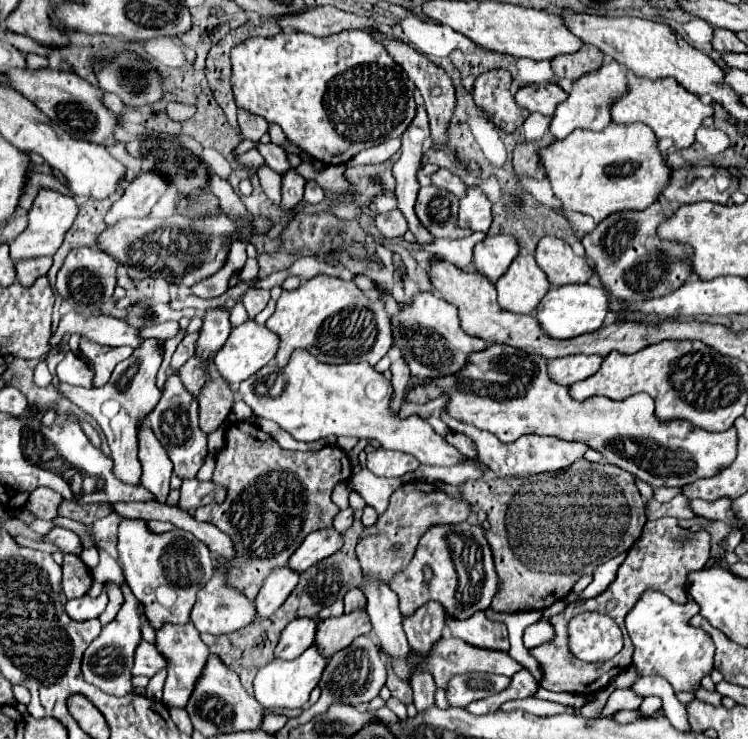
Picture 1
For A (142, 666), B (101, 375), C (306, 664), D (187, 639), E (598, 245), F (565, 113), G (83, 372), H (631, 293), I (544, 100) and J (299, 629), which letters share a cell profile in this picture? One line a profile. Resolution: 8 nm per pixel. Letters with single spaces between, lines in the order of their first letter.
A
B
C
D
E H
F
G
I
J

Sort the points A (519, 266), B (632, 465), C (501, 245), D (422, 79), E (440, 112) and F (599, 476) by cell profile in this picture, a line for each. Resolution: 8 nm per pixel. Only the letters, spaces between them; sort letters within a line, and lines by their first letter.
A
B
C
D E
F

